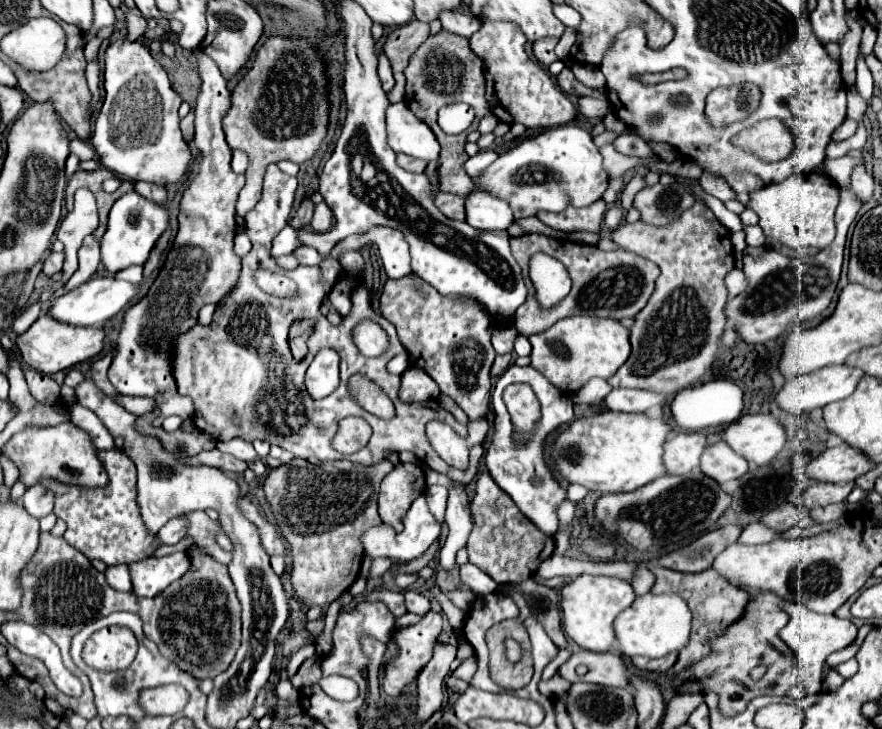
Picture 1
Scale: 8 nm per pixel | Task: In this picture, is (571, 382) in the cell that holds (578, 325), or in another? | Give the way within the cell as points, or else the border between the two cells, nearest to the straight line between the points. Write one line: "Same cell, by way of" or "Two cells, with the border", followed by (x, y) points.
Same cell, by way of (579, 352)

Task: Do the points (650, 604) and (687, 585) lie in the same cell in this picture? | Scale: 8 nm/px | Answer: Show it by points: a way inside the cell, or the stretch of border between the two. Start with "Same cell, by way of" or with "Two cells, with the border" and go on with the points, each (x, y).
Two cells, with the border (651, 591), (656, 595), (666, 593), (678, 594), (678, 597), (681, 597), (687, 603), (691, 611), (692, 626), (689, 641), (678, 653)

